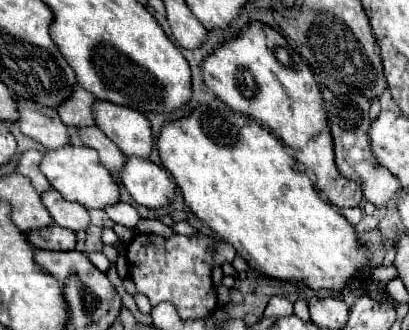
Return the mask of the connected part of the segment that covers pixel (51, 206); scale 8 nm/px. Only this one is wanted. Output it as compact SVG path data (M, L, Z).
M56 189L42 193L42 203L46 205L46 209L52 213L54 221L60 227L66 227L72 231L84 231L90 225L88 209L80 203L66 201Z

